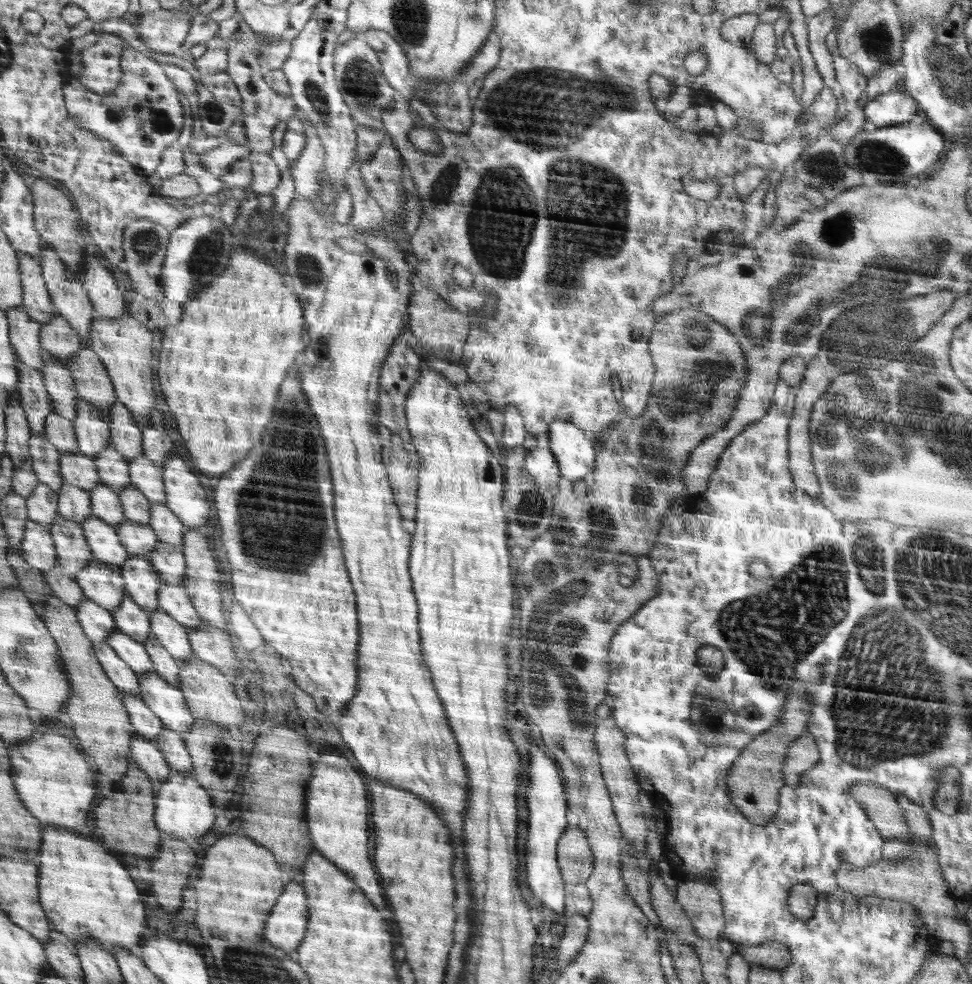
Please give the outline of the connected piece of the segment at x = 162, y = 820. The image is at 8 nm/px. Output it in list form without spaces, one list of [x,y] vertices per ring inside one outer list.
[[[172,771],[172,774],[156,787],[157,795],[157,823],[165,835],[176,836],[184,840],[198,842],[202,840],[210,830],[216,828],[220,816],[215,808],[213,795],[197,779],[196,776]]]

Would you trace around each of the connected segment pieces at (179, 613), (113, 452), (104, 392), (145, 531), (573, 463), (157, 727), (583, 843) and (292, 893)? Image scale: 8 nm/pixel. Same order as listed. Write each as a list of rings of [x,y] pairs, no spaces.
[[[163,580],[159,592],[159,601],[163,611],[171,614],[190,629],[201,627],[206,623],[185,587],[164,583]]]
[[[114,446],[105,448],[95,460],[103,482],[122,494],[128,485],[134,485],[130,470],[130,458],[124,456]]]
[[[93,348],[82,349],[70,360],[69,370],[74,374],[80,396],[90,401],[107,421],[113,404],[120,401],[108,367]]]
[[[126,519],[126,522],[123,522],[117,529],[130,554],[151,558],[156,545],[160,542],[157,530],[141,522]]]
[[[554,421],[548,428],[548,442],[552,454],[558,458],[561,476],[571,482],[584,479],[597,464],[594,444],[573,423]]]
[[[125,693],[125,705],[130,711],[136,732],[146,738],[157,740],[162,734],[165,724],[148,703],[134,693]]]
[[[579,826],[570,827],[562,834],[558,842],[558,863],[561,877],[569,888],[578,883],[585,883],[596,865],[596,856],[588,836]]]
[[[296,882],[286,886],[286,894],[282,894],[282,902],[274,906],[274,914],[270,914],[270,922],[266,922],[266,942],[284,952],[292,952],[298,948],[306,934],[308,922],[308,906],[304,898],[304,888]]]

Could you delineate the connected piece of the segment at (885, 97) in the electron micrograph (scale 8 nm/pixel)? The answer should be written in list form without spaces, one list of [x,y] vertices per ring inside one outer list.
[[[882,93],[868,101],[863,107],[865,115],[864,131],[894,126],[908,121],[914,122],[914,114],[918,114],[920,106],[917,99],[908,93]]]

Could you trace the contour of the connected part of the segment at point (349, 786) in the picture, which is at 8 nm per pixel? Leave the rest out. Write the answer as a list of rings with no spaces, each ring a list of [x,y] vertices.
[[[332,748],[330,751],[320,751],[318,754],[312,755],[314,782],[310,782],[310,790],[306,790],[306,822],[309,823],[310,838],[313,839],[314,849],[323,857],[328,858],[328,862],[334,863],[338,870],[348,875],[362,890],[366,890],[366,894],[370,894],[370,898],[374,898],[374,906],[378,906],[378,910],[380,910],[386,906],[386,900],[382,896],[378,876],[376,876],[372,860],[368,856],[368,842],[370,842],[370,838],[368,838],[368,798],[366,798],[368,792],[364,788],[364,780],[348,762],[348,756],[340,756],[340,754],[344,753],[336,752]]]

